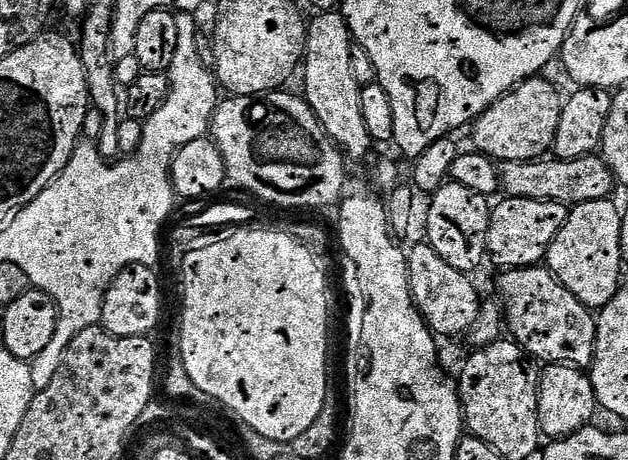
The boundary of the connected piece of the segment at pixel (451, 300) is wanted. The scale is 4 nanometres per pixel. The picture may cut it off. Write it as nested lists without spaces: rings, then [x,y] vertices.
[[[423,248],[423,253],[413,254],[412,268],[410,271],[410,291],[414,295],[414,304],[418,306],[426,324],[430,326],[431,333],[442,337],[458,337],[461,333],[469,334],[473,330],[474,324],[478,321],[478,316],[482,314],[483,302],[478,301],[478,289],[473,285],[471,274],[462,273],[456,267],[444,263],[440,255],[433,249]]]

